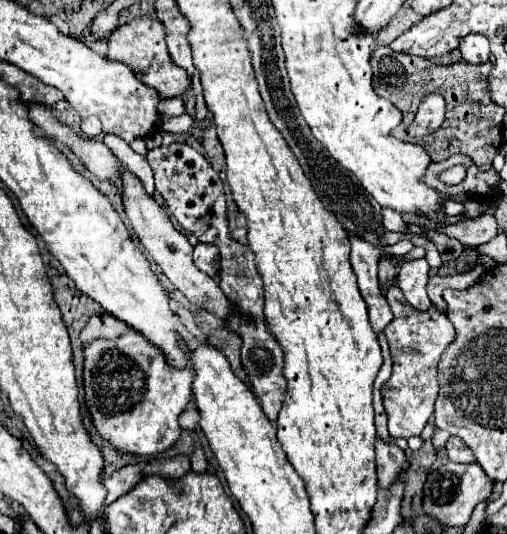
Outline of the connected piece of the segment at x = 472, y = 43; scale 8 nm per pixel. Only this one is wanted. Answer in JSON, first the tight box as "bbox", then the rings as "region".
{"bbox":[459,34,489,64],"region":[[[469,34],[465,38],[461,38],[459,50],[463,54],[463,58],[469,64],[483,64],[489,62],[489,40],[483,34]]]}

